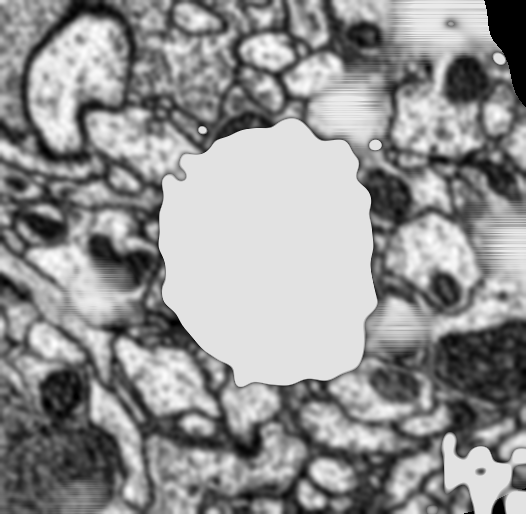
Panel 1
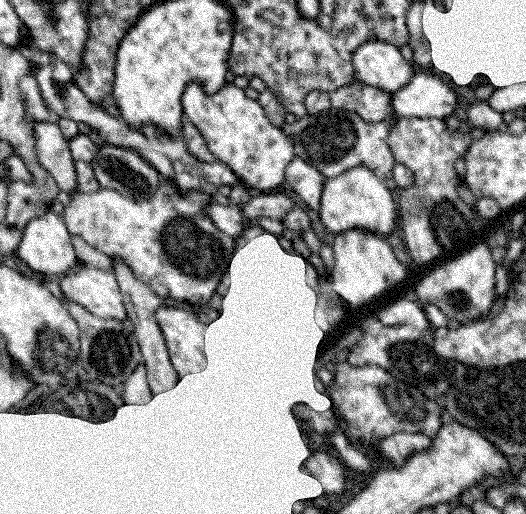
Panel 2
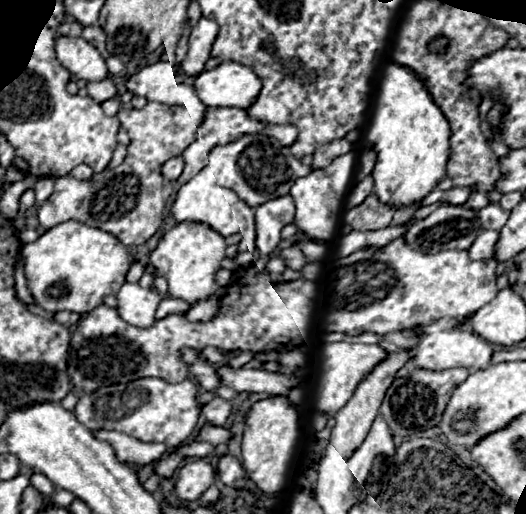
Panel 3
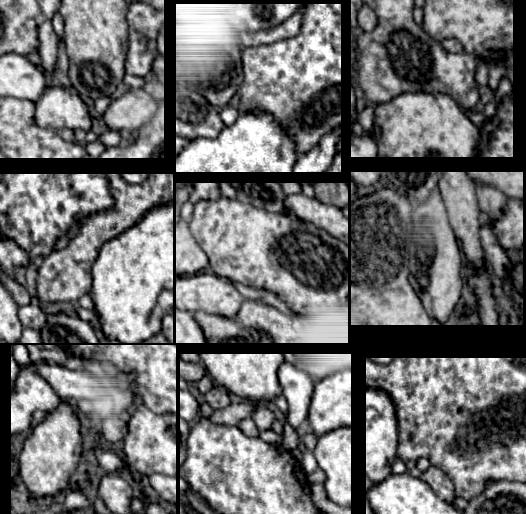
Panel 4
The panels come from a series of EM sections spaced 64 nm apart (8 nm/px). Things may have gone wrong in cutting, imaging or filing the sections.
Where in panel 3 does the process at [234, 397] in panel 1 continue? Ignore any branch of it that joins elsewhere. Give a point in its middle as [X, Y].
[273, 448]

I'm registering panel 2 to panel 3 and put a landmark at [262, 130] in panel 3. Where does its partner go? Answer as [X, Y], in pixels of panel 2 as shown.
[342, 100]

